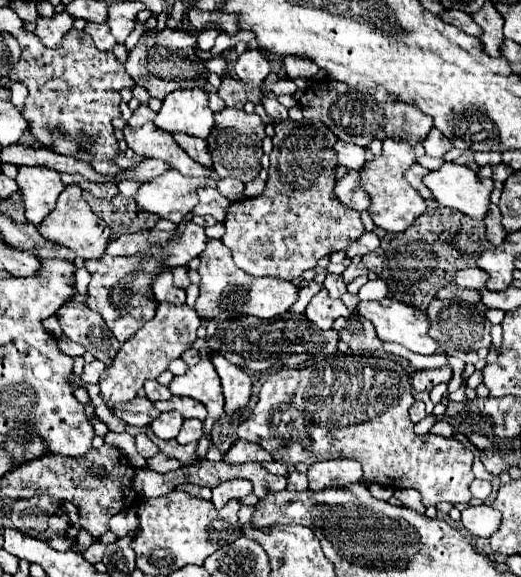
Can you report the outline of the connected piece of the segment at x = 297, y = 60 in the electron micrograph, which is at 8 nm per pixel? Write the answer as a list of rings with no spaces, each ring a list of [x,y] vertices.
[[[285,57],[285,59],[283,59],[283,67],[285,67],[285,71],[287,71],[287,75],[289,75],[291,79],[295,79],[295,77],[311,79],[311,77],[315,77],[315,73],[319,71],[319,67],[317,67],[315,63],[307,61],[307,59],[303,59],[303,57]]]

